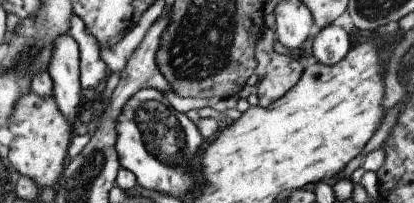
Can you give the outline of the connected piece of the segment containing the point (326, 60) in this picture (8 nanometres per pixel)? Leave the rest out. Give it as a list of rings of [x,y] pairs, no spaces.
[[[327,26],[314,33],[311,53],[317,63],[332,66],[339,63],[351,49],[349,36],[341,27]]]

